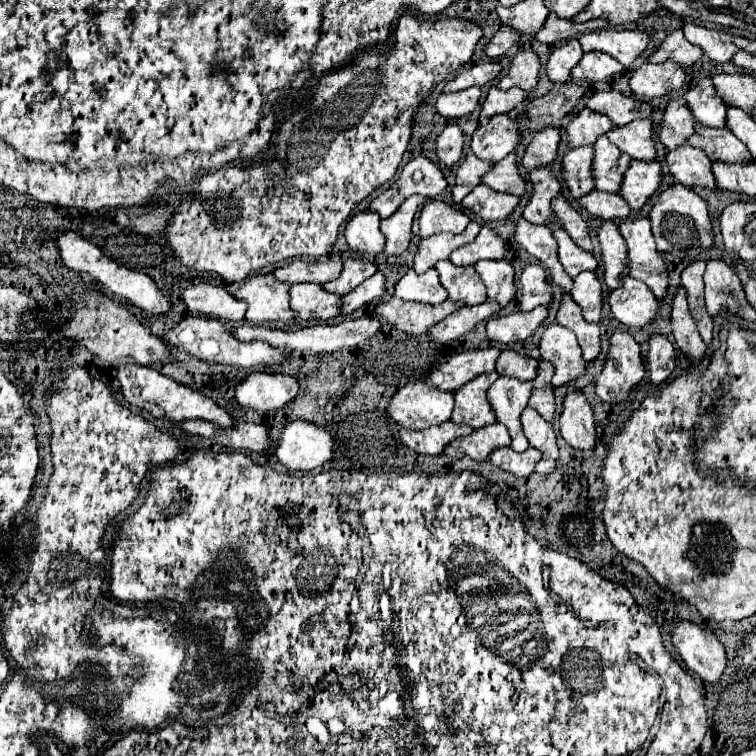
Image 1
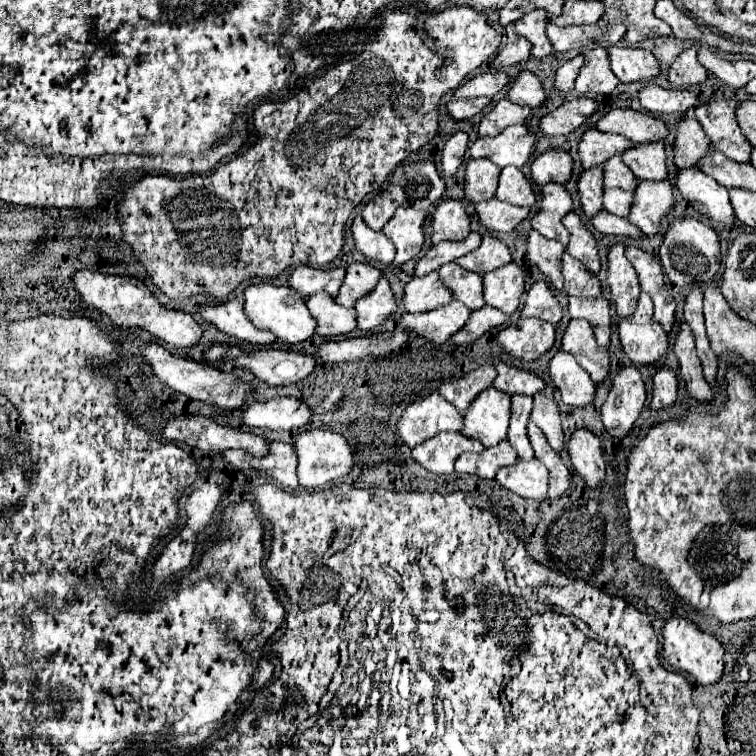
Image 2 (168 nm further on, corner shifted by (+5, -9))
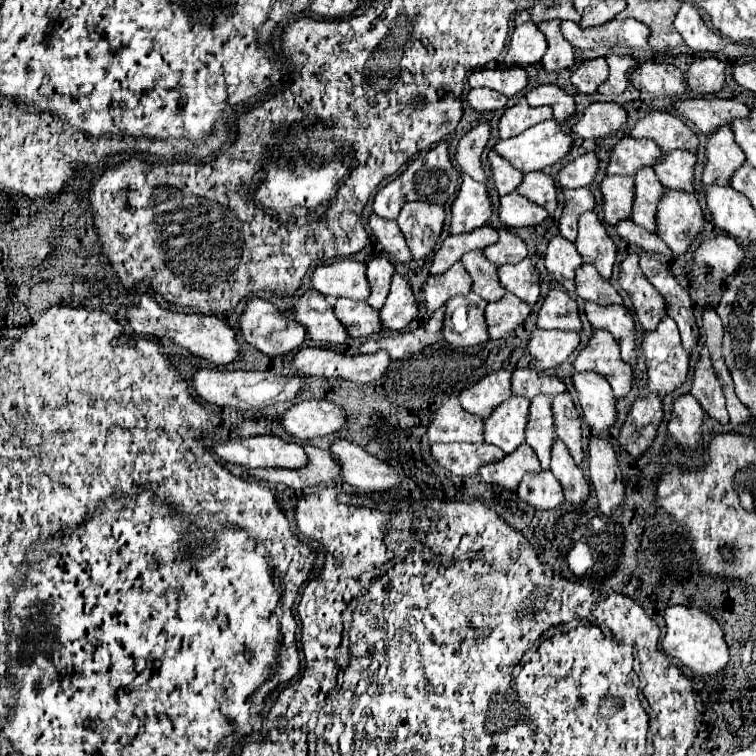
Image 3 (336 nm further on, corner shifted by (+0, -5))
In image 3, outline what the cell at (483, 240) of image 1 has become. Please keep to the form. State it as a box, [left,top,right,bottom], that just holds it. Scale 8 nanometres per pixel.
[484,228,528,266]

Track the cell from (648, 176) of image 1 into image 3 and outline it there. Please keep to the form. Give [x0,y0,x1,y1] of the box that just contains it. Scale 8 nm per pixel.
[658,190,706,256]

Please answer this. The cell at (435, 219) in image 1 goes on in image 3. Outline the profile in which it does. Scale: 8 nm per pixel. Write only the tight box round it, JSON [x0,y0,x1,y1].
[452,176,492,234]

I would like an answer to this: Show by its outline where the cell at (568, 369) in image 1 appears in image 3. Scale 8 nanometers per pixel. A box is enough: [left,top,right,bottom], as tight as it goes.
[574,372,616,434]

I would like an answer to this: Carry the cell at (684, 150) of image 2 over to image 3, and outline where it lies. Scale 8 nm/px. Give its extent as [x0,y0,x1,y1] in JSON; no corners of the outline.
[702,128,746,186]

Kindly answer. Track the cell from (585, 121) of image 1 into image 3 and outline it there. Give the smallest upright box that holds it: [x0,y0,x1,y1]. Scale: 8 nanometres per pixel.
[608,136,662,176]

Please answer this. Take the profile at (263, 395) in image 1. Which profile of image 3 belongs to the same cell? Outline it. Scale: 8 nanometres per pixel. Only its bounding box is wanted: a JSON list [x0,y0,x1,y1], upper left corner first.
[282,400,346,440]

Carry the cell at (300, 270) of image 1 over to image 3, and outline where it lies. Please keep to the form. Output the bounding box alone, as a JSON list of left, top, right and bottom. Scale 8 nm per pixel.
[312,258,370,300]

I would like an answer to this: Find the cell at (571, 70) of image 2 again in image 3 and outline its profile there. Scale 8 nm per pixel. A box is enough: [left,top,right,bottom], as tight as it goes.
[572,58,608,94]

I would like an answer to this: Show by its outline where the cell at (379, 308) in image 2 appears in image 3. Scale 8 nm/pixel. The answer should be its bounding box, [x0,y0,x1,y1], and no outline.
[380,274,418,330]

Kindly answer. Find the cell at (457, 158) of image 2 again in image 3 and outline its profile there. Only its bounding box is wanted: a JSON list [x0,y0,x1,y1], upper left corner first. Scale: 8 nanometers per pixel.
[456,124,492,184]

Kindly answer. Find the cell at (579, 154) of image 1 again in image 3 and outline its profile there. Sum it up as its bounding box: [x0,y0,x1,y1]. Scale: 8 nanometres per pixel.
[600,176,634,226]

